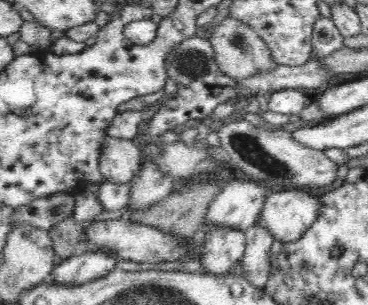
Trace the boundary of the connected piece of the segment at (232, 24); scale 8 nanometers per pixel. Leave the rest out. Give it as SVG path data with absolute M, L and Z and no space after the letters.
M228 16L214 26L210 41L222 71L235 80L279 66L262 38L249 25L233 17Z

